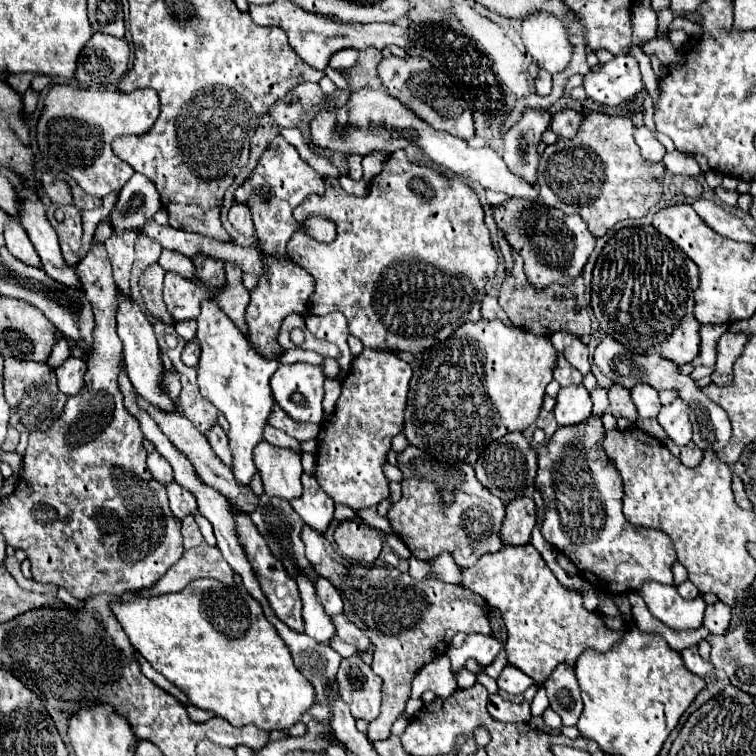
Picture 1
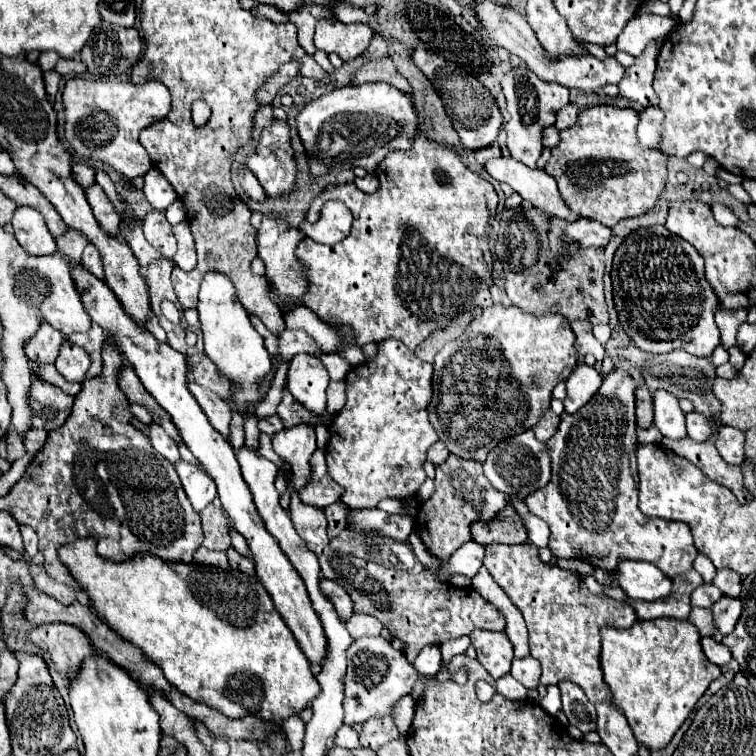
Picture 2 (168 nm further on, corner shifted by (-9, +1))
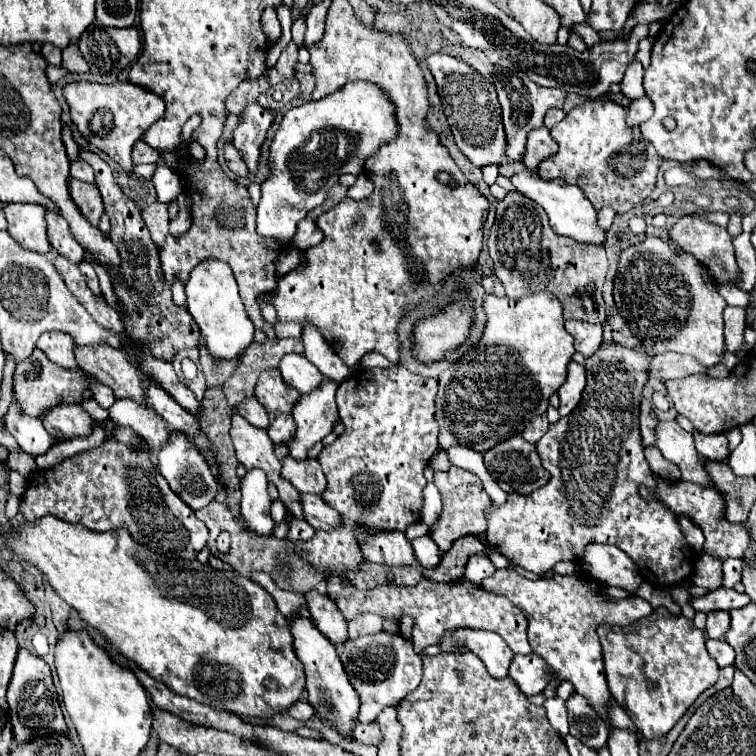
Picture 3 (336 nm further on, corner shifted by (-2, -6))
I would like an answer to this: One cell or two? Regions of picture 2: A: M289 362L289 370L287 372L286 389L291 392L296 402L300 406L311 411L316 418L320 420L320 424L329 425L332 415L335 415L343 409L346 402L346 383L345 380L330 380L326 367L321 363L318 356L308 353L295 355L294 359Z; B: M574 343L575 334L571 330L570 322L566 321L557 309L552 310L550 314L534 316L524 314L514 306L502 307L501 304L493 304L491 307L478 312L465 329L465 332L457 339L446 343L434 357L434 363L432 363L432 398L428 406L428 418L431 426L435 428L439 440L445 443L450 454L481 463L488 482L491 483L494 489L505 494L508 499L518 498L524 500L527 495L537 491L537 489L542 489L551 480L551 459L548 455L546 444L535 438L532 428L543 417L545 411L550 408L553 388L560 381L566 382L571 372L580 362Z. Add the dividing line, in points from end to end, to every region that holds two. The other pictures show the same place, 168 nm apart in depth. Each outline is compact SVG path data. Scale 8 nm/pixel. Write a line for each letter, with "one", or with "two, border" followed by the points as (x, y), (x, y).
A: two, border (330, 380), (326, 389), (326, 408), (332, 414)
B: two, border (531, 429), (529, 428), (501, 440), (481, 463)

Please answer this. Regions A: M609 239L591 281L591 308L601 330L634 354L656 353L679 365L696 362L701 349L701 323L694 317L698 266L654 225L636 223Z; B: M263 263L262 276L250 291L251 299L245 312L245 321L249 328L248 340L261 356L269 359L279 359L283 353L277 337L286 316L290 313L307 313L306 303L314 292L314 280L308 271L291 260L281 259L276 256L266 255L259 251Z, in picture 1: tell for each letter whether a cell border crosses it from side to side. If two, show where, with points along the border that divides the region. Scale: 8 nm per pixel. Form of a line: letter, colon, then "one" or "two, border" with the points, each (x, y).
A: one
B: one

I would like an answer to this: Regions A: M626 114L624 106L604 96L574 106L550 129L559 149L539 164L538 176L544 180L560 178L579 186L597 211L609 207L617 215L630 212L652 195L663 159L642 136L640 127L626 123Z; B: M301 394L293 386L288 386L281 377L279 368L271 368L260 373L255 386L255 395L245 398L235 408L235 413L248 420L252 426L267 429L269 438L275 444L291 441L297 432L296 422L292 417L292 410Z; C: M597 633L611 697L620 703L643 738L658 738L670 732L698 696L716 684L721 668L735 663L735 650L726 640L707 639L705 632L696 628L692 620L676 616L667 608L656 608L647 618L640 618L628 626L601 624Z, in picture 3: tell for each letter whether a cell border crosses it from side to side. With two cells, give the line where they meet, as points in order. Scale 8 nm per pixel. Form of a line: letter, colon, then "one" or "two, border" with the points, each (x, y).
A: one
B: two, border (255, 394), (255, 398), (267, 414), (267, 429)
C: two, border (707, 639), (705, 641), (707, 651), (720, 669)

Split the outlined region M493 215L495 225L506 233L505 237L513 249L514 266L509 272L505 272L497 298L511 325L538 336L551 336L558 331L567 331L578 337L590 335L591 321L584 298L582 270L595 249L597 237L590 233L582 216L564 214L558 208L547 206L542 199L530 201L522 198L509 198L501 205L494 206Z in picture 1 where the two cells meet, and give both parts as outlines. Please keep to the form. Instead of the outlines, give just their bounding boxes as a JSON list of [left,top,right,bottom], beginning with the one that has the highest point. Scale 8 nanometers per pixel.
[[493,198,597,290],[497,251,591,337]]

